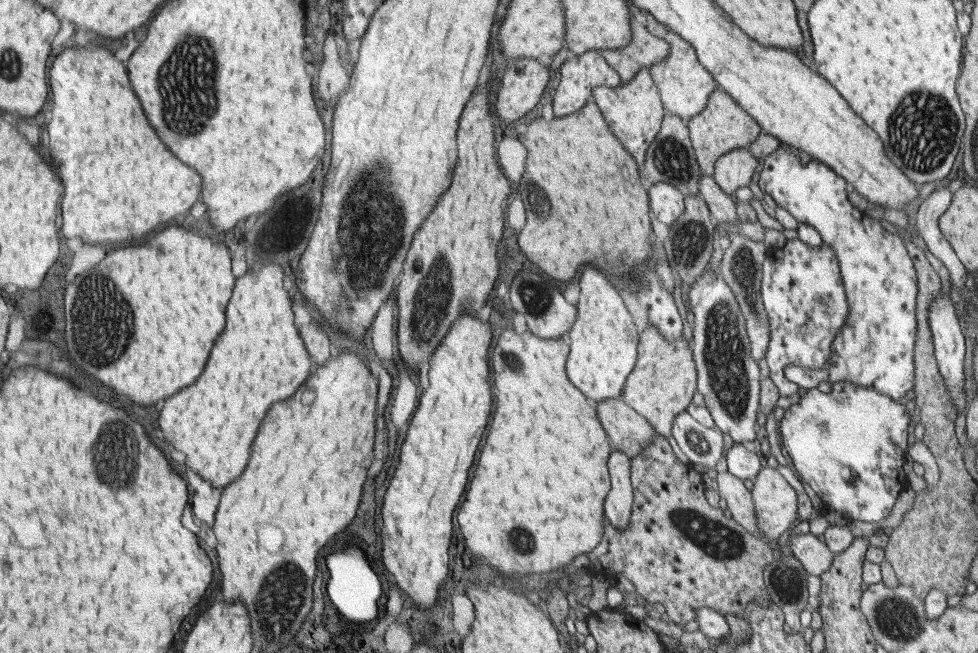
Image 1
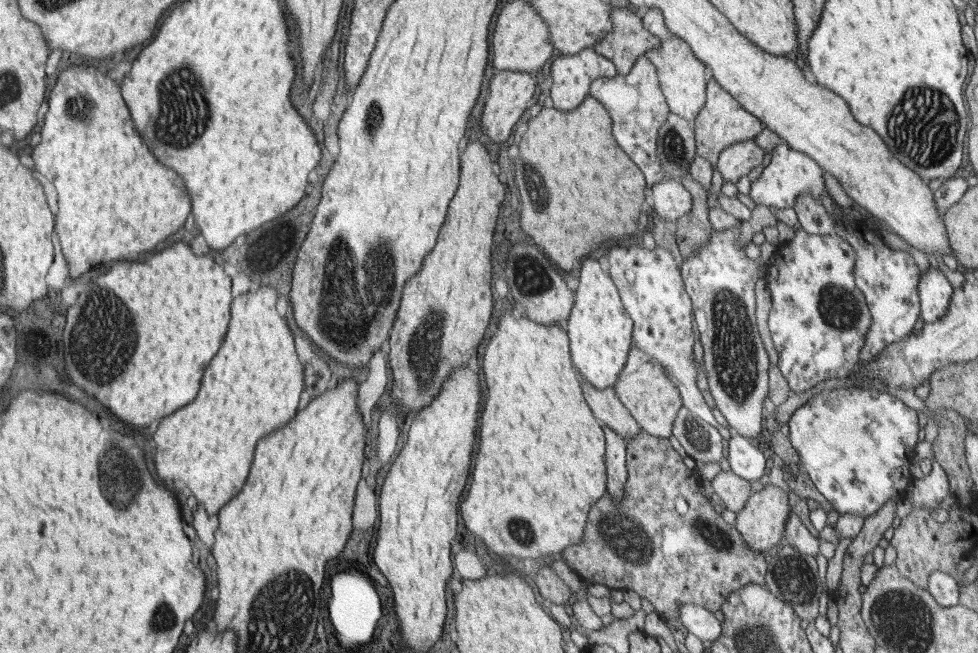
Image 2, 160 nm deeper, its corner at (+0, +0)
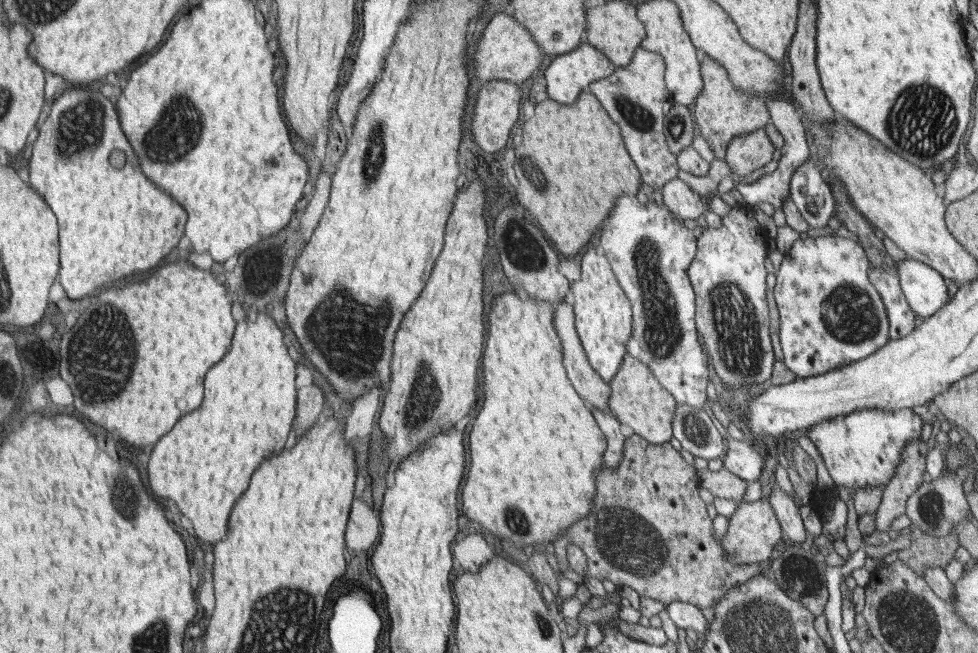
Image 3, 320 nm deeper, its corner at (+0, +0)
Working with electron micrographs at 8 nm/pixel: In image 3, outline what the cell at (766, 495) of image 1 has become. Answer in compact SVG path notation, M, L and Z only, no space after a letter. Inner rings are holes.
M762 498L750 503L742 502L729 520L727 533L721 541L725 560L740 565L767 565L779 550L783 536L780 523L776 519L776 513L774 513L770 502Z

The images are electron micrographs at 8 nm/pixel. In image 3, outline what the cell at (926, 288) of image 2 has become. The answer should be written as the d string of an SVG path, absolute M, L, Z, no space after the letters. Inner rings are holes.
M912 258L903 259L897 262L897 273L914 314L931 317L949 301L945 278L927 264Z

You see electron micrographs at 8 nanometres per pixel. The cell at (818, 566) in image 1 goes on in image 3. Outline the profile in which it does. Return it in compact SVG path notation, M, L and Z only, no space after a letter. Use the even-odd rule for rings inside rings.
M778 483L772 487L768 501L776 513L783 534L787 536L786 543L800 543L806 538L806 529L802 524L799 508L795 500L790 497Z

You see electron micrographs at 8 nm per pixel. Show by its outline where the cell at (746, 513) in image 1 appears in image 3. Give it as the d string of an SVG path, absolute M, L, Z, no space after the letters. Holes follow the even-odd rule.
M726 468L718 471L697 470L697 480L700 486L709 490L715 497L735 500L736 504L743 502L742 497L749 486L749 482Z

